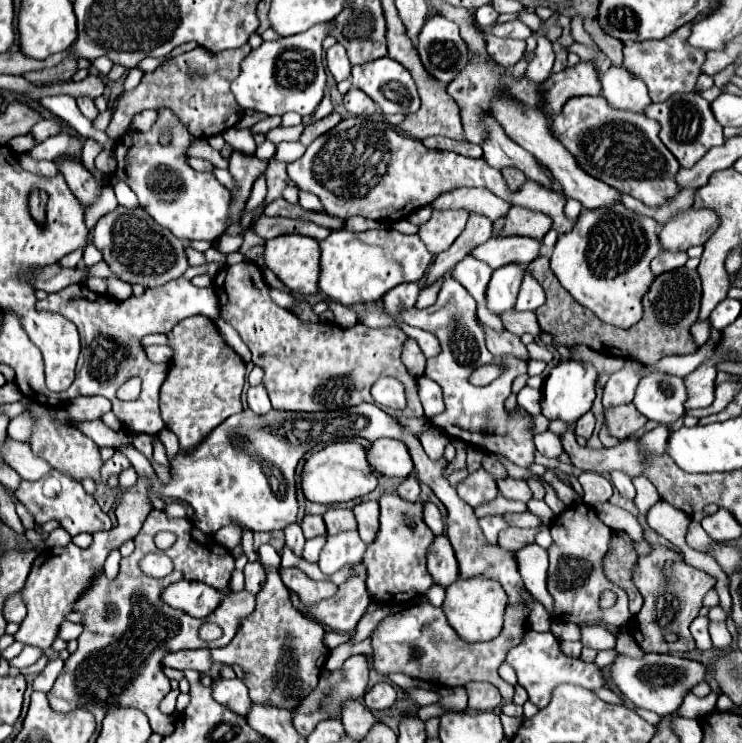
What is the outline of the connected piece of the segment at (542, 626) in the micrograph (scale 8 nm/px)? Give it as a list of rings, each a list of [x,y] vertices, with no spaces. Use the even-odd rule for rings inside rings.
[[[521,592],[523,599],[527,602],[527,606],[531,608],[531,614],[529,615],[528,621],[533,630],[537,632],[546,632],[550,630],[552,618],[544,606],[536,601],[528,592]]]

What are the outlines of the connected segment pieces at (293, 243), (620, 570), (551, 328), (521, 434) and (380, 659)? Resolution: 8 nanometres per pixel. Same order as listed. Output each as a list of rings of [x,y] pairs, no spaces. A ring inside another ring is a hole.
[[[299,234],[277,236],[265,244],[265,266],[289,288],[303,296],[317,294],[319,242]]]
[[[615,530],[611,536],[611,546],[603,558],[603,572],[607,580],[615,582],[629,594],[629,604],[631,604],[631,614],[639,614],[643,606],[643,598],[635,584],[631,582],[631,570],[633,564],[637,562],[637,552],[635,552],[635,542],[629,538],[627,532]]]
[[[539,256],[529,264],[529,272],[539,280],[539,284],[545,290],[547,302],[535,310],[539,326],[543,332],[553,334],[557,338],[557,344],[561,346],[573,346],[573,344],[587,344],[589,348],[607,354],[607,356],[619,356],[619,358],[631,358],[645,366],[655,364],[667,354],[693,354],[699,346],[693,342],[693,336],[689,332],[691,324],[699,316],[699,302],[701,302],[701,278],[697,270],[679,268],[673,272],[667,272],[665,276],[657,276],[651,284],[649,292],[645,294],[643,308],[645,316],[631,326],[629,330],[621,330],[615,326],[609,326],[591,312],[585,314],[585,308],[581,308],[569,292],[559,284],[557,276],[549,268],[549,260],[545,256]]]
[[[447,276],[433,306],[425,310],[411,308],[401,313],[401,318],[409,326],[435,334],[441,344],[441,354],[429,358],[425,364],[425,376],[441,386],[445,402],[445,410],[437,414],[431,424],[443,428],[451,438],[463,440],[475,448],[483,448],[489,454],[503,454],[517,466],[527,468],[533,462],[535,452],[533,434],[529,432],[531,416],[521,418],[503,410],[503,402],[511,394],[511,382],[519,374],[527,374],[527,362],[511,360],[505,368],[505,374],[487,386],[473,386],[469,382],[469,376],[475,368],[483,364],[495,364],[495,360],[485,346],[485,330],[477,320],[477,302],[473,300],[473,296],[465,294],[469,292],[457,280]]]
[[[425,602],[405,612],[387,616],[379,622],[379,626],[375,628],[371,636],[373,650],[375,650],[373,662],[375,662],[375,670],[385,676],[389,672],[401,672],[411,678],[427,680],[439,686],[463,686],[473,680],[491,682],[493,686],[499,688],[503,700],[511,702],[515,693],[514,686],[499,678],[497,668],[505,660],[505,654],[509,652],[509,648],[517,646],[523,640],[527,628],[529,626],[523,620],[521,606],[513,606],[513,608],[507,608],[505,626],[495,640],[469,644],[469,642],[463,642],[457,636],[457,632],[447,624],[447,618],[441,608],[435,608],[429,602]]]

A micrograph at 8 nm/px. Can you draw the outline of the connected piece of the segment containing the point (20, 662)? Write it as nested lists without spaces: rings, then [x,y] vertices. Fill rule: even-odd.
[[[25,646],[19,656],[15,656],[13,660],[9,660],[9,664],[15,666],[15,668],[25,668],[25,666],[31,666],[35,660],[39,660],[39,656],[41,656],[41,650],[39,648]]]

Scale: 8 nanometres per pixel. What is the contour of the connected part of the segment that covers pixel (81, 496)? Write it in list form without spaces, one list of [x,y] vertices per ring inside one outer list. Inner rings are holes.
[[[51,470],[47,476],[43,476],[37,482],[23,480],[15,492],[15,498],[29,508],[29,512],[35,516],[35,522],[43,524],[49,520],[57,520],[71,536],[77,536],[81,532],[93,534],[93,532],[111,528],[109,516],[99,508],[95,498],[89,496],[79,482],[69,480],[67,476],[61,476],[57,470]]]

